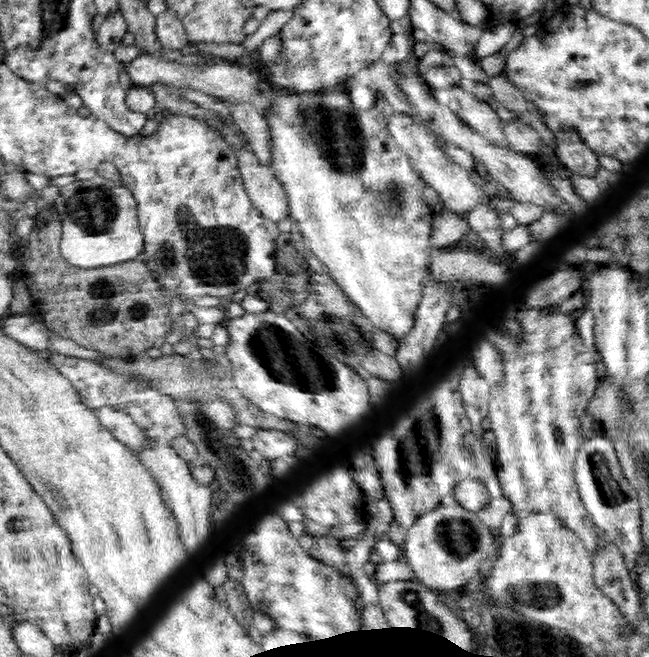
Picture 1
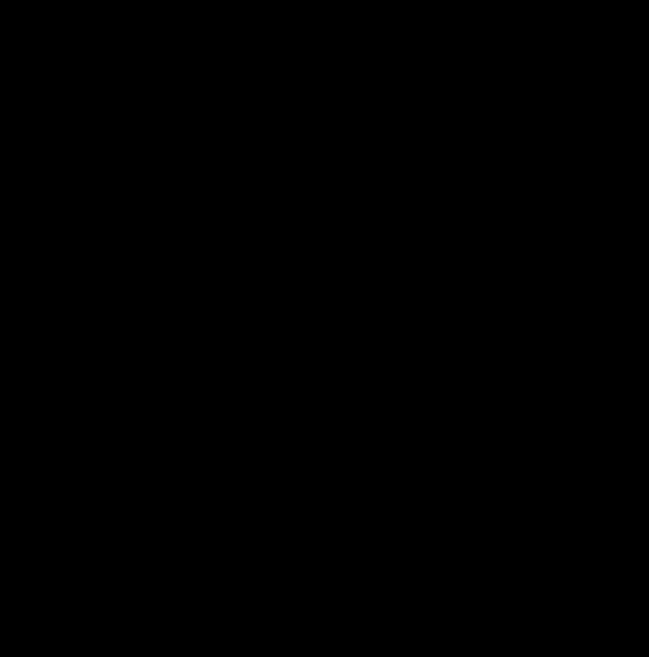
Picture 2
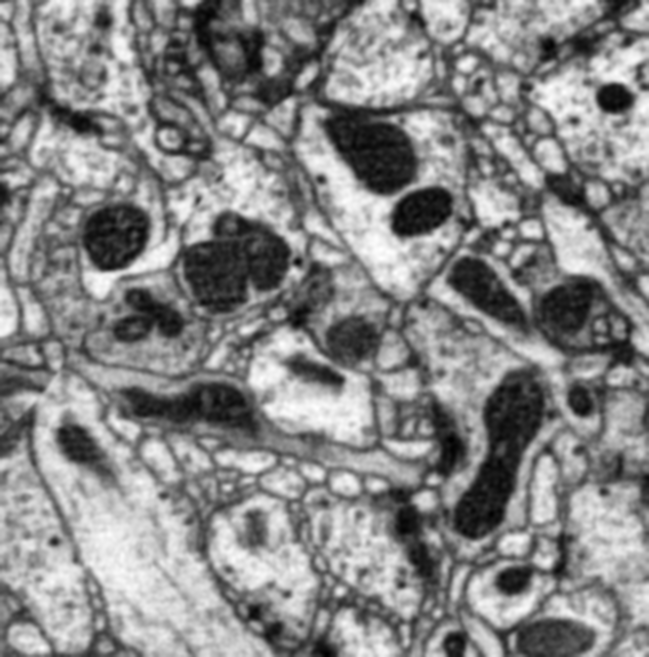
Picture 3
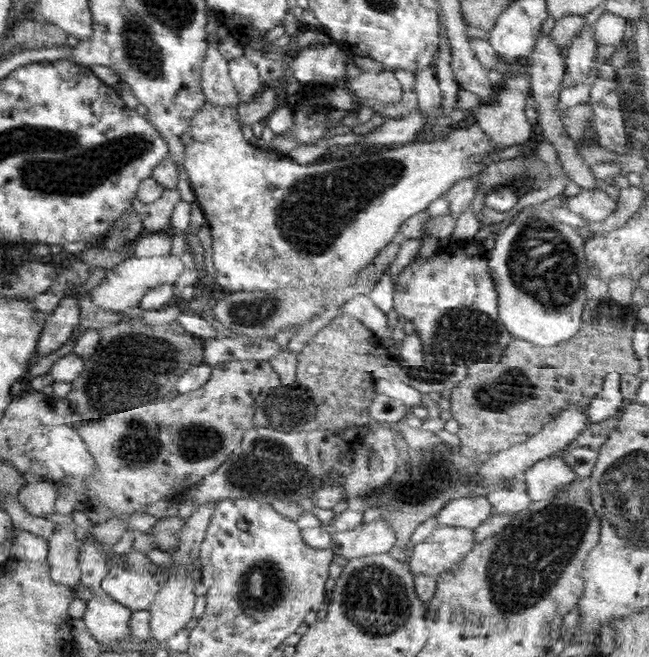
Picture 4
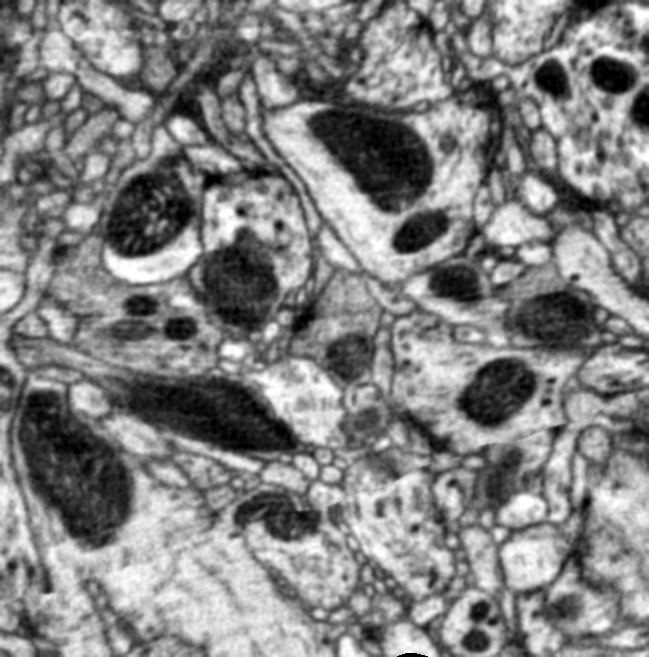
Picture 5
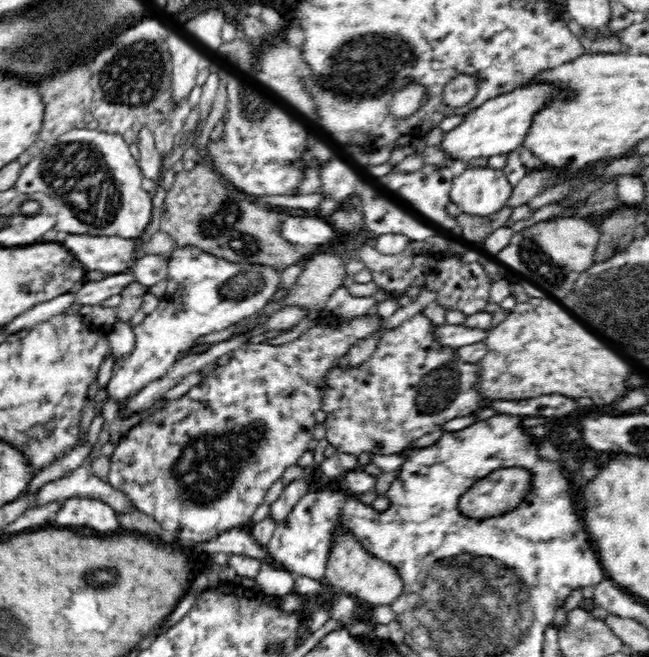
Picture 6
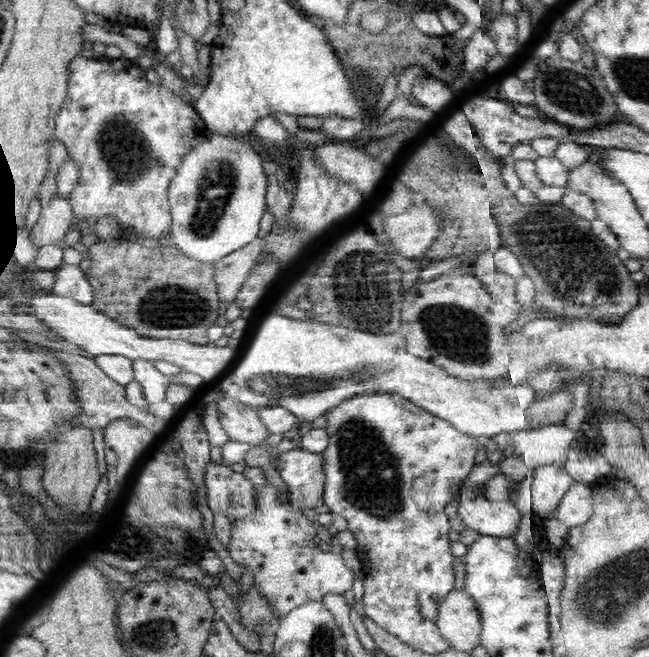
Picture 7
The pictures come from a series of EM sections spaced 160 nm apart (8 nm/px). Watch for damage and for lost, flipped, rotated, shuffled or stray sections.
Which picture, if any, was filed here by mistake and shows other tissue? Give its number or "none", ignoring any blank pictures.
6

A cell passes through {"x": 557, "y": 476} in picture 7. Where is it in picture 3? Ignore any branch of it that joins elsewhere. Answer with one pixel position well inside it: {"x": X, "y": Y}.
{"x": 505, "y": 595}

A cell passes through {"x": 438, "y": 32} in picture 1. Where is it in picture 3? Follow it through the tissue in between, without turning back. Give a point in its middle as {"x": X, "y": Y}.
{"x": 509, "y": 83}

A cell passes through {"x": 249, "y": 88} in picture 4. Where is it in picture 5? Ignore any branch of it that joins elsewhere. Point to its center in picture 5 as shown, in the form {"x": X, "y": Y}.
{"x": 474, "y": 3}

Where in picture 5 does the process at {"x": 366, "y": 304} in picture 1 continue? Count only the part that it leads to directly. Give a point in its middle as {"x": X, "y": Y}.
{"x": 383, "y": 184}

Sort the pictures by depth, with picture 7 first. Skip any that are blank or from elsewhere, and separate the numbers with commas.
7, 4, 5, 3, 1

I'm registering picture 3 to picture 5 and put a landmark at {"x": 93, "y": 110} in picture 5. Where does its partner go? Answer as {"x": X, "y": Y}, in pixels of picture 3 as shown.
{"x": 71, "y": 130}

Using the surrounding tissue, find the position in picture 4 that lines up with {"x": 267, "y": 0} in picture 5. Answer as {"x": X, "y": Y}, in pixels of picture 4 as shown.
{"x": 432, "y": 53}

